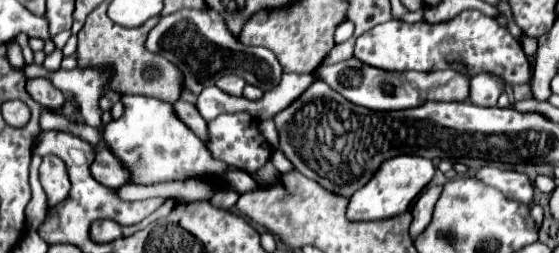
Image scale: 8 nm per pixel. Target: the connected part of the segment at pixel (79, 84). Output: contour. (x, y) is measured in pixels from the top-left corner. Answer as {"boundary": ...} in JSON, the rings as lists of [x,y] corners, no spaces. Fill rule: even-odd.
{"boundary":[[[28,65],[24,67],[24,75],[26,79],[44,75],[48,77],[58,89],[62,89],[64,93],[74,93],[80,107],[82,107],[82,119],[92,125],[92,127],[100,127],[102,119],[100,119],[100,95],[102,89],[108,81],[108,71],[100,71],[100,69],[72,69],[72,71],[56,71],[50,73],[44,67],[38,65]]]}

